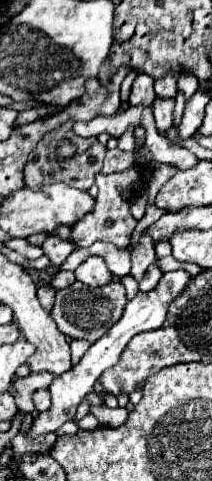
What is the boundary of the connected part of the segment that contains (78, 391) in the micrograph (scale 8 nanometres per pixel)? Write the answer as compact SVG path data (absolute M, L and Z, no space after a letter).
M177 269L177 271L165 273L165 275L161 277L161 281L157 283L155 289L151 289L151 291L147 291L147 293L139 291L139 293L125 305L125 311L123 311L121 321L115 323L97 343L93 343L93 345L87 349L87 353L81 357L81 361L79 361L73 369L69 369L67 373L59 375L59 377L49 385L51 403L53 403L53 405L51 405L51 409L49 409L47 413L41 413L41 415L33 421L33 427L31 427L31 431L29 431L29 437L37 437L37 435L43 435L43 433L49 433L49 431L57 431L65 421L73 419L73 417L75 417L75 411L77 411L77 407L79 407L79 403L85 399L87 393L93 391L93 387L95 387L99 375L101 375L105 369L113 367L113 365L119 361L119 357L121 357L123 349L127 347L127 343L129 343L137 333L153 331L153 329L159 329L159 327L163 325L171 301L173 301L175 297L179 297L179 295L187 289L189 279L191 279L191 275L189 275L187 271Z

